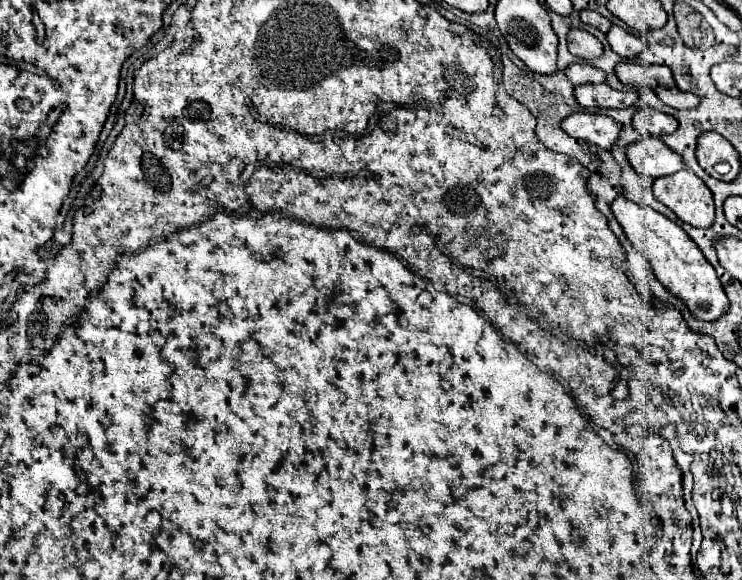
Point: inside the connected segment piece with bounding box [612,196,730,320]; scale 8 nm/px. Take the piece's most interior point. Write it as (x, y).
(680, 267)

